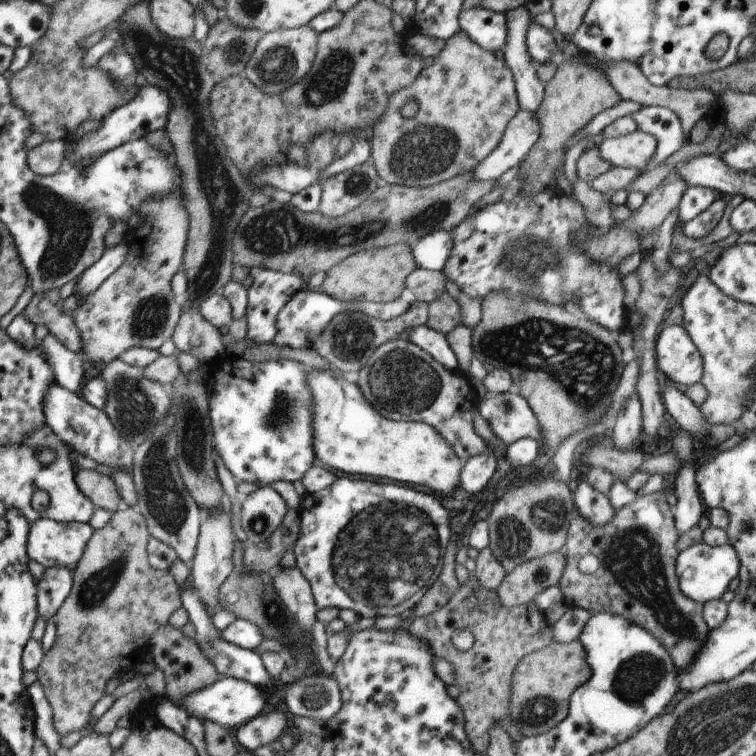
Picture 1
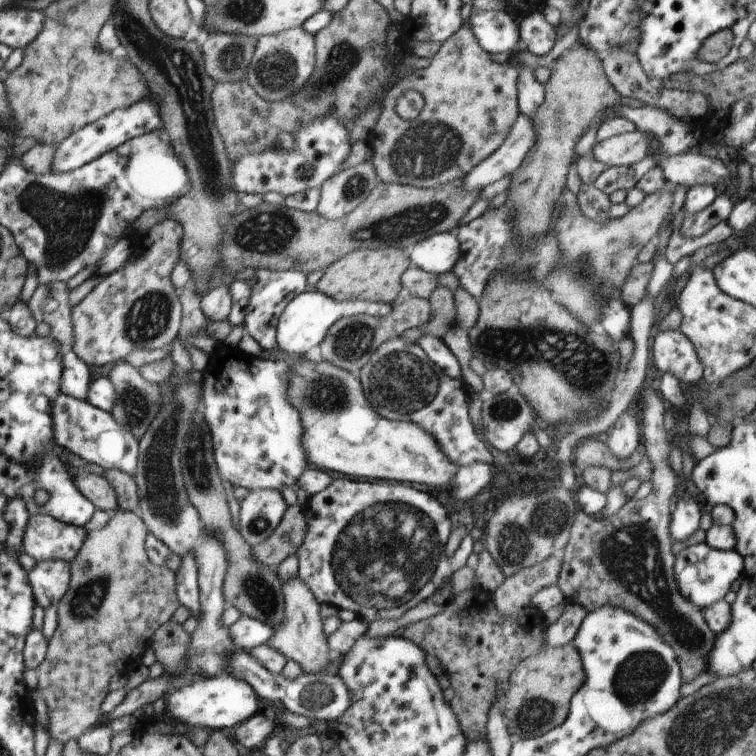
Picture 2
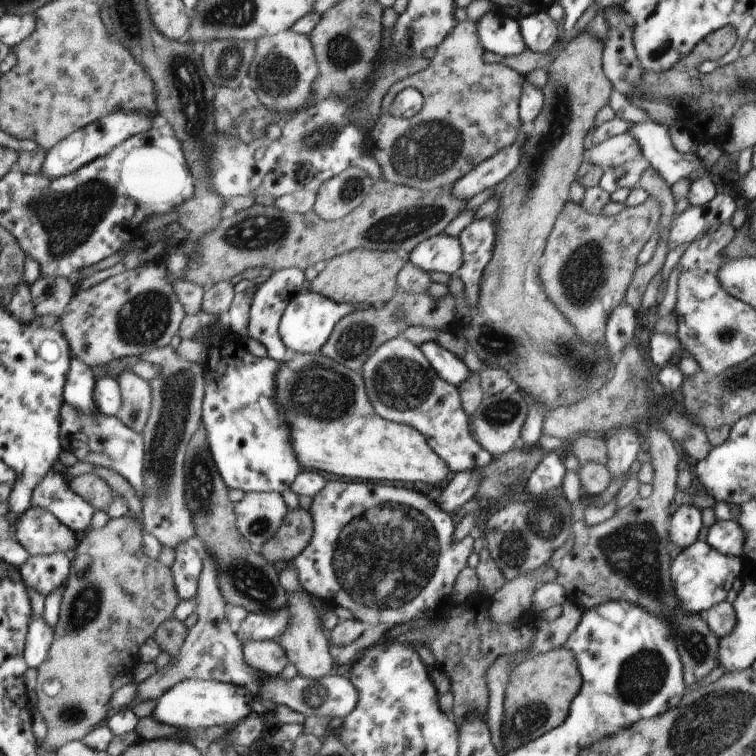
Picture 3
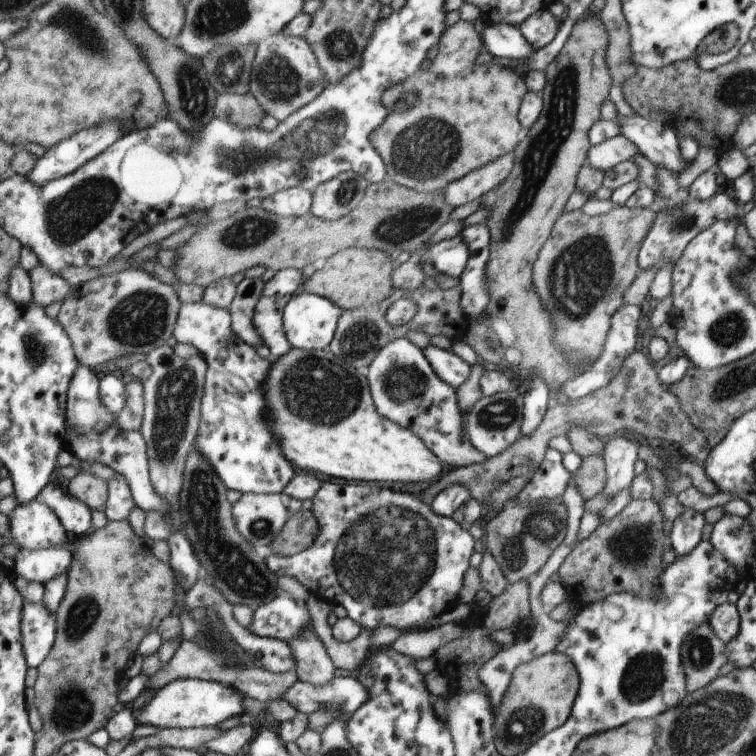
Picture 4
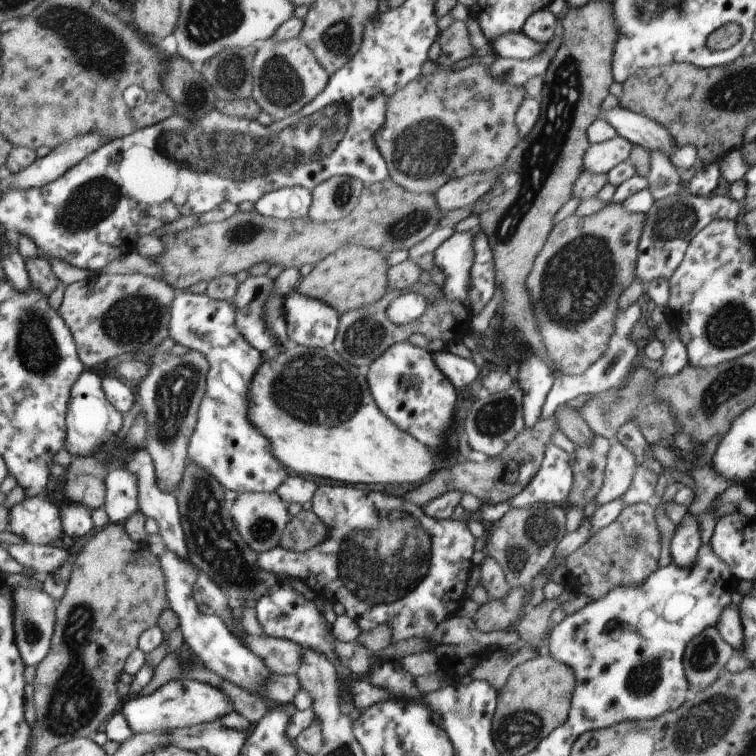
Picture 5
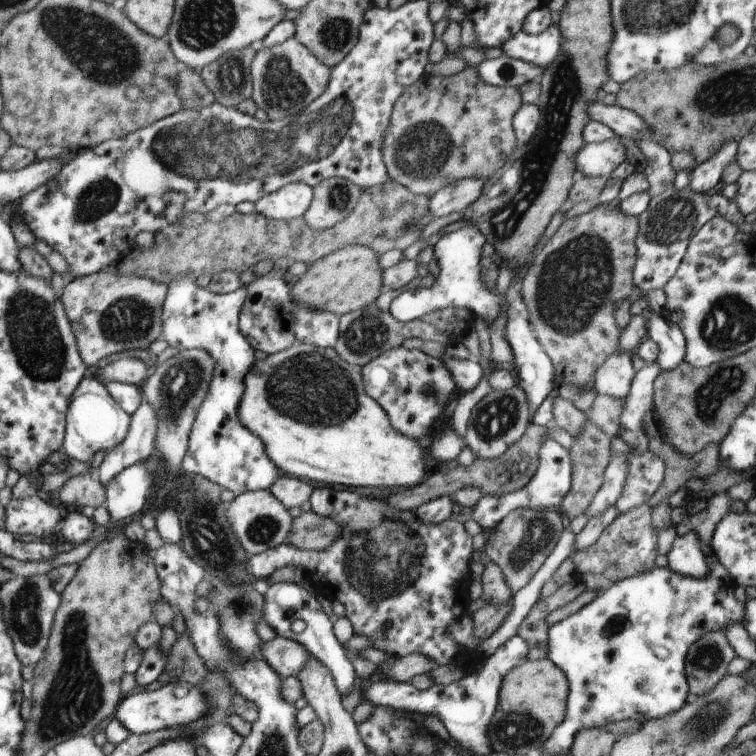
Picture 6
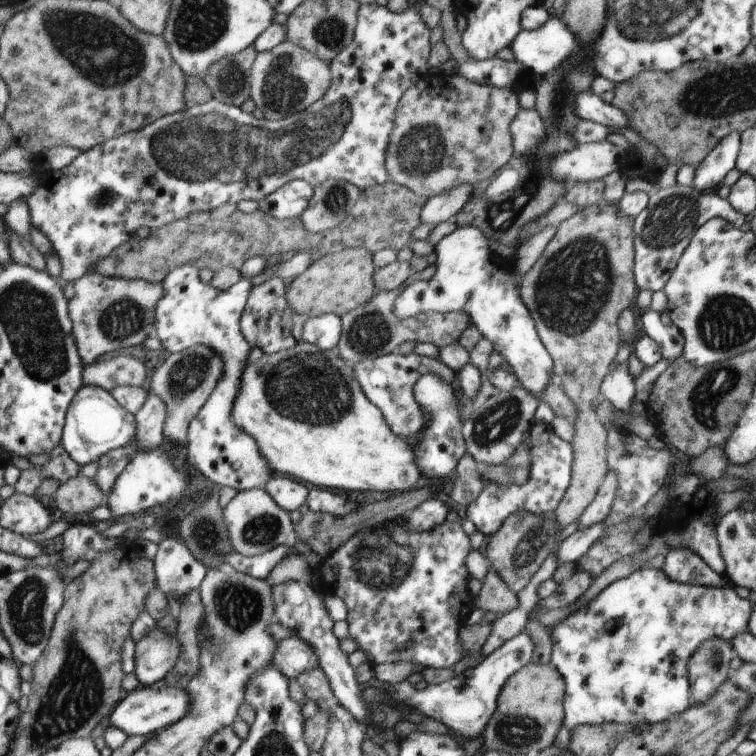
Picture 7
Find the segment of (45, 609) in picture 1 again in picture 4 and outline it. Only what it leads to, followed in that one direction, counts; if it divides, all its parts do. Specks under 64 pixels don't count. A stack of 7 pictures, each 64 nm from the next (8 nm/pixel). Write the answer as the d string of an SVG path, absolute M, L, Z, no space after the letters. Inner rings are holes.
M20 546L18 548L19 552L15 557L15 564L17 566L15 573L25 579L37 581L42 585L61 573L67 574L68 568L71 567L71 563L74 561L73 550L66 546L48 549L40 548L37 550L22 549Z

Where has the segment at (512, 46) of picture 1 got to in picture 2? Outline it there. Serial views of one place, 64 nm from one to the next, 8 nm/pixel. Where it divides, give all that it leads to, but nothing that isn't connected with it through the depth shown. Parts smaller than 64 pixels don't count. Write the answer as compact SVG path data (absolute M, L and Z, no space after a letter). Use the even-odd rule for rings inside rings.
M518 67L518 113L528 116L532 120L540 104L544 102L545 85L534 78L532 68Z

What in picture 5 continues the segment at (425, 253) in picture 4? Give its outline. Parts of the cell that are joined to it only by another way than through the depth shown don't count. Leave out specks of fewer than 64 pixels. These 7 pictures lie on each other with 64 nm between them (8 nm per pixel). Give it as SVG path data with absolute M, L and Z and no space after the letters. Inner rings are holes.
M475 230L456 232L444 240L434 252L434 263L446 275L444 286L440 287L442 299L453 304L469 300L471 292L471 269L475 262Z

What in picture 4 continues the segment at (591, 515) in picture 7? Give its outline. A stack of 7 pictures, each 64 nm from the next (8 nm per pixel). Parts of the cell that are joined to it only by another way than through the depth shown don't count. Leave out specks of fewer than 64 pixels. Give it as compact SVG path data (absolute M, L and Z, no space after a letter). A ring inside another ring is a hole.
M620 434L606 440L602 455L607 475L603 489L606 496L614 497L632 485L639 447L638 443L623 438Z

